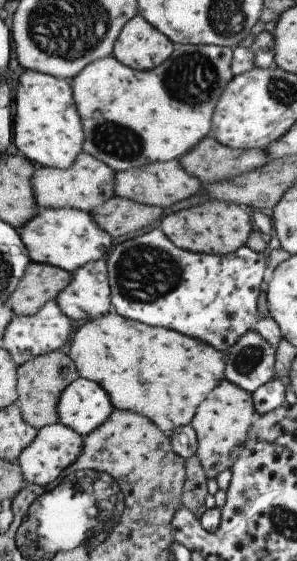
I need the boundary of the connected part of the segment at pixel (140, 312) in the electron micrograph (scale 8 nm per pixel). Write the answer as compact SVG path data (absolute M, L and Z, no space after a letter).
M153 226L148 232L135 238L124 240L111 248L106 256L108 284L110 288L110 308L121 317L132 319L153 327L164 327L199 340L217 351L229 348L248 331L258 333L268 344L276 349L280 340L278 325L267 316L262 318L256 311L256 300L260 294L262 274L266 260L258 249L239 246L234 252L213 255L193 253L177 246L164 236L164 233Z

